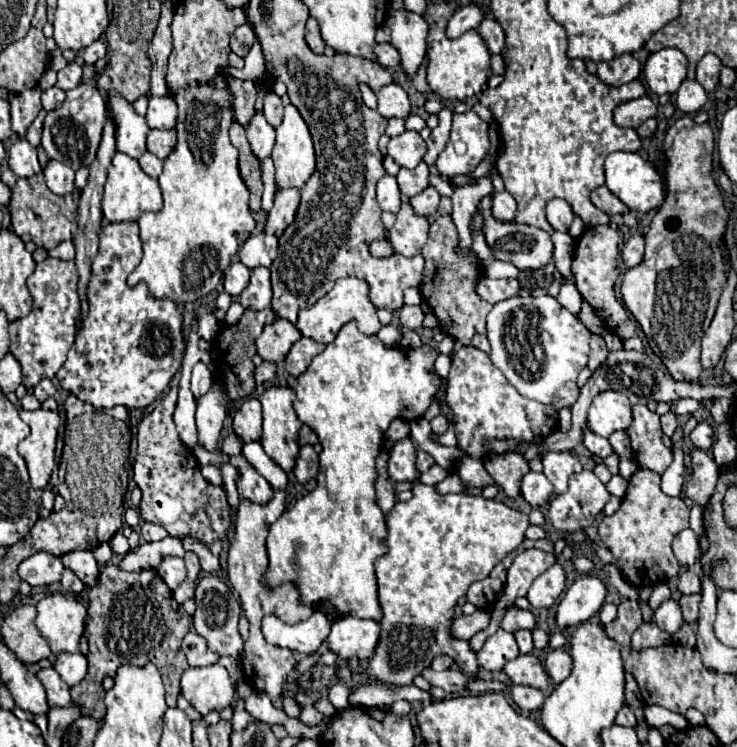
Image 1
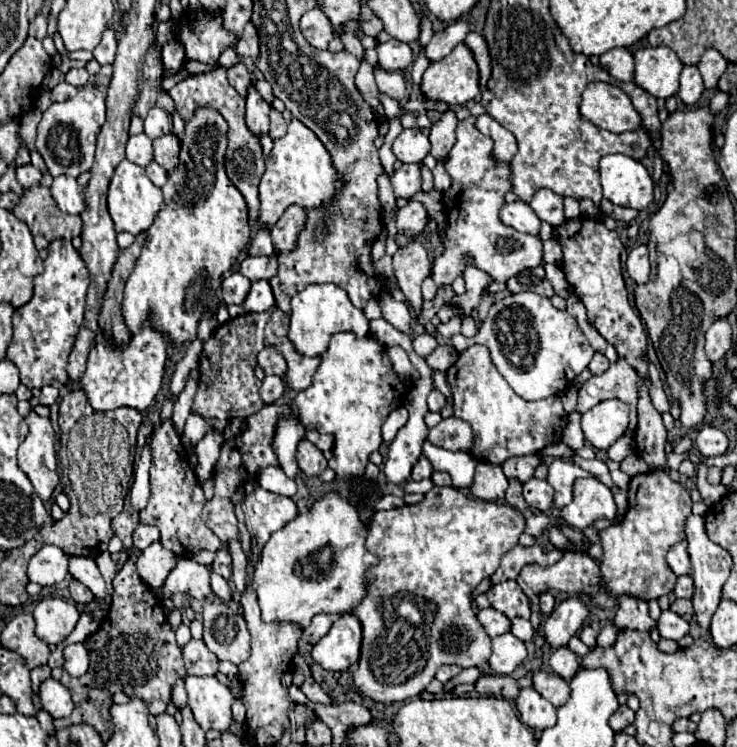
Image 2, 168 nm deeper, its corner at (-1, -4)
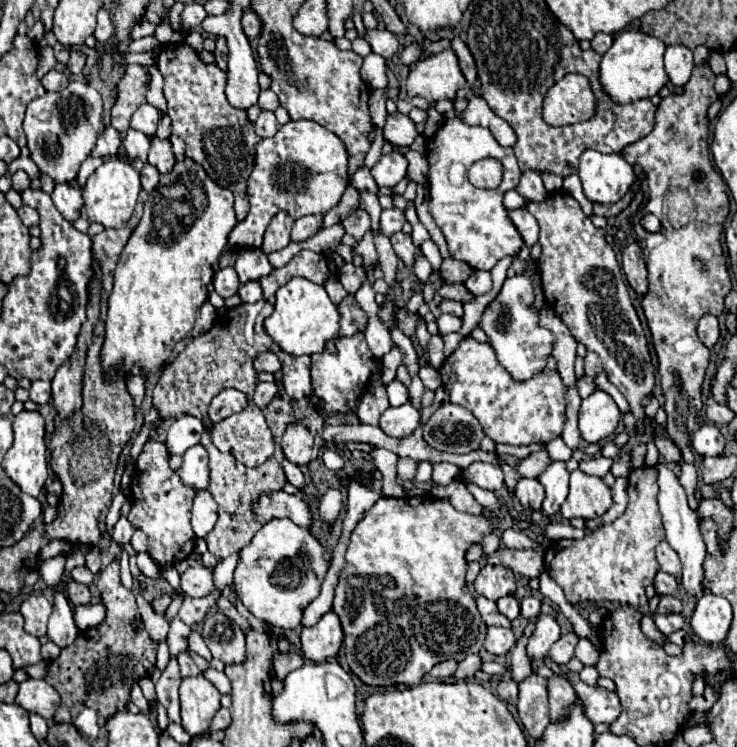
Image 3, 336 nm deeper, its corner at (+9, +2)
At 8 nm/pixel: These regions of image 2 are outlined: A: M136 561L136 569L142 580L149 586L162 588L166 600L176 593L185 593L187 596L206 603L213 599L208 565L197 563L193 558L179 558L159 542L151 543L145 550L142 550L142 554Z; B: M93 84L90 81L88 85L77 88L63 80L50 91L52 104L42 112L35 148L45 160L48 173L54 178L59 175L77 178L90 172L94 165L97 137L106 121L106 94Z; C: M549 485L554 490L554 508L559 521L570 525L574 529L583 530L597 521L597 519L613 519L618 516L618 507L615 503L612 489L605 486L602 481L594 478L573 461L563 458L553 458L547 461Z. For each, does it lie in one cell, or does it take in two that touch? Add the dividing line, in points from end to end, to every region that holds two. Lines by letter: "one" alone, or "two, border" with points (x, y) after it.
A: two, border (180, 558), (163, 581), (162, 587)
B: two, border (78, 88), (73, 96), (65, 100), (52, 102)
C: two, border (592, 477), (578, 478), (573, 483), (572, 498), (556, 513)

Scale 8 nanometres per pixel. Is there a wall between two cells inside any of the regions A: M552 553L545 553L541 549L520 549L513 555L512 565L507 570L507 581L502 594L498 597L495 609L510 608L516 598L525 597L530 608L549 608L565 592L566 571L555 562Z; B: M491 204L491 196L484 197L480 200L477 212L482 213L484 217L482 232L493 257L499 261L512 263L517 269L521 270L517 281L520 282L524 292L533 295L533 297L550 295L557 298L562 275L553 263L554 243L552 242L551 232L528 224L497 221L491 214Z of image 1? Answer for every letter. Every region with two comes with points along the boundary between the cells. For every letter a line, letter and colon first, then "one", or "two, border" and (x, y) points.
A: two, border (555, 562), (531, 583), (525, 596)
B: two, border (552, 262), (550, 261), (536, 269), (521, 271)

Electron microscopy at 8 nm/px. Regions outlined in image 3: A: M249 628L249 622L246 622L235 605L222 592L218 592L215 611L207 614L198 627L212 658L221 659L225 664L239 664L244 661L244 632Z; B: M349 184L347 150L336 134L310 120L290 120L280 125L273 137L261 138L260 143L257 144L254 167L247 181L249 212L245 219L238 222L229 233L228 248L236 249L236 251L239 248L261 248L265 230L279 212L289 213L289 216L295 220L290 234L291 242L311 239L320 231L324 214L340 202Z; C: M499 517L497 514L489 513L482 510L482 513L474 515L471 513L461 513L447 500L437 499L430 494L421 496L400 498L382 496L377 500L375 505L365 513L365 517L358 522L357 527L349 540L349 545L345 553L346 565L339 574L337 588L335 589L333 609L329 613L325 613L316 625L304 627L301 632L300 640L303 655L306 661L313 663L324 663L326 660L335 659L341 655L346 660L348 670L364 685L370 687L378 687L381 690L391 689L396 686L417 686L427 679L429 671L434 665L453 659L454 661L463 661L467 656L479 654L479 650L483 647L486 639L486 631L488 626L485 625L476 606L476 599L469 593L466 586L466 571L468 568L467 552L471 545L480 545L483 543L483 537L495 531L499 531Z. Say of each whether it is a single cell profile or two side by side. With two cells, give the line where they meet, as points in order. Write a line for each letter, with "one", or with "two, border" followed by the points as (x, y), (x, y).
A: two, border (215, 610), (220, 610), (244, 631)
B: two, border (323, 214), (303, 215), (295, 220)
C: two, border (332, 609), (338, 616), (342, 628), (342, 652)

